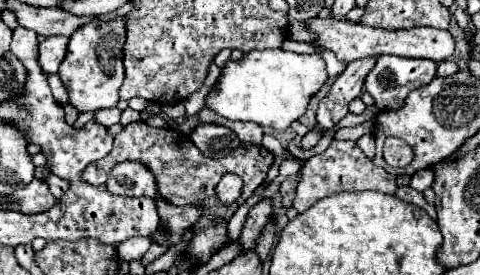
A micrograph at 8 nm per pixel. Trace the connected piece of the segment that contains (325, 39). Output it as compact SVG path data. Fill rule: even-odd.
M312 18L308 20L310 30L318 34L316 44L326 46L336 54L342 62L352 62L366 56L382 56L382 54L394 54L394 56L406 56L406 58L428 58L434 62L442 62L448 56L454 54L454 38L448 30L438 28L410 28L410 30L382 30L382 28L370 28L362 26L360 22L340 22L334 18Z

